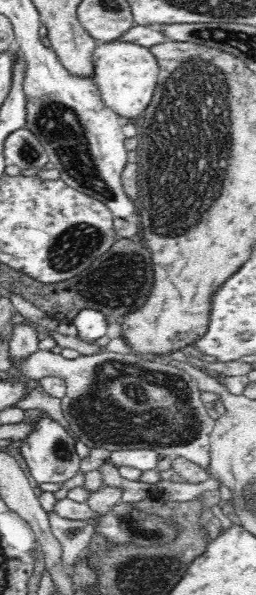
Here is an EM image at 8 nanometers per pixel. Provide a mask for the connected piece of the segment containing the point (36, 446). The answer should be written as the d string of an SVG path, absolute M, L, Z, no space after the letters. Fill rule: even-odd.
M44 417L40 421L32 422L32 425L34 431L22 440L21 446L17 449L27 462L31 477L39 484L45 482L62 484L75 477L81 463L81 458L75 452L75 440L51 418Z

